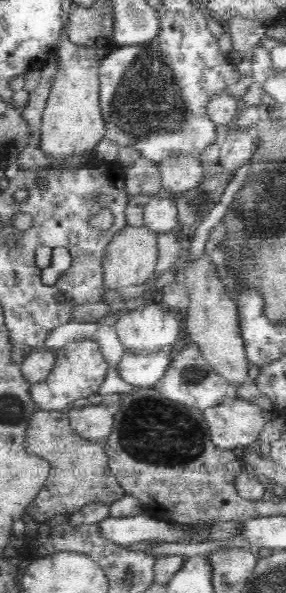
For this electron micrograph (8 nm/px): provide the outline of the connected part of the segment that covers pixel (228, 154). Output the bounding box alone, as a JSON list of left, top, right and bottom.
[219,128,252,173]

